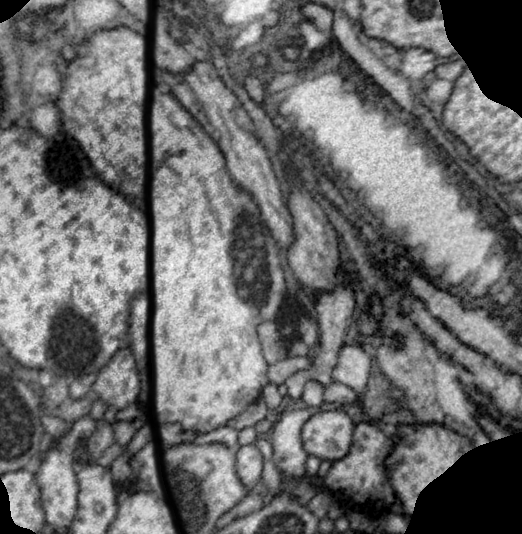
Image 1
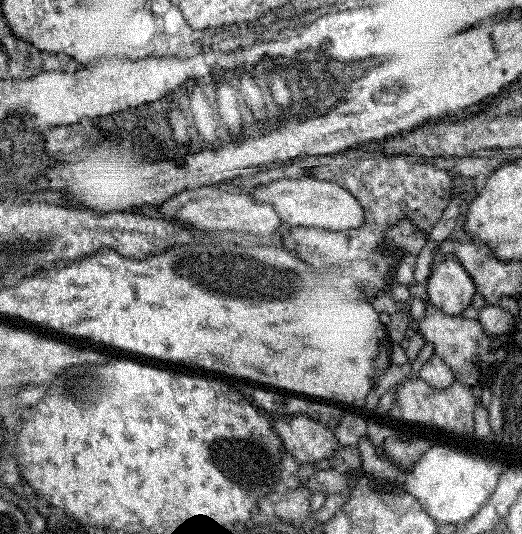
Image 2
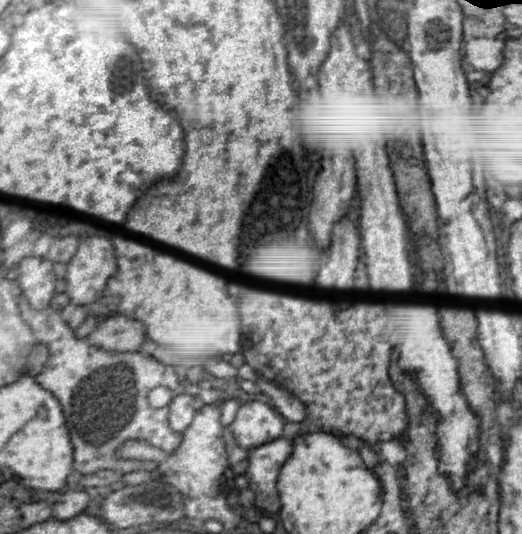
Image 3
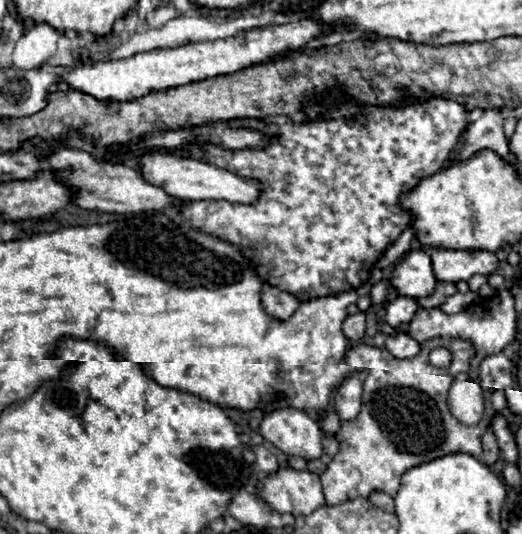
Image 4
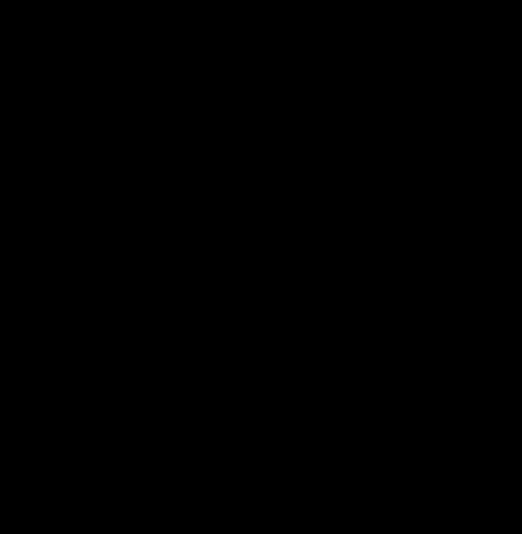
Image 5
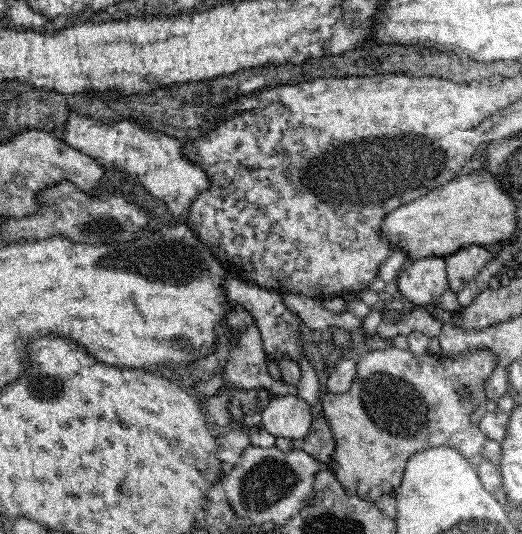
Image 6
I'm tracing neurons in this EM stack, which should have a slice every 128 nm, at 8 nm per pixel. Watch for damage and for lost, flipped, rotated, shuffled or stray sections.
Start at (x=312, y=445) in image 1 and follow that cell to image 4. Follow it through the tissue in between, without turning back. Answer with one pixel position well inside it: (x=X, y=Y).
(x=413, y=277)

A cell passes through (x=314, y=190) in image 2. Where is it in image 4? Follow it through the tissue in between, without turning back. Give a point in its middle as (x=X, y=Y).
(x=191, y=180)

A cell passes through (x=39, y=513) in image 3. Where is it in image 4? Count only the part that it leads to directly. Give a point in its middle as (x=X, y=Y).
(x=511, y=476)

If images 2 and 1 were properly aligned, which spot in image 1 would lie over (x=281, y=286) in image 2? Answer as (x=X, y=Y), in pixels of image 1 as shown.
(x=246, y=279)

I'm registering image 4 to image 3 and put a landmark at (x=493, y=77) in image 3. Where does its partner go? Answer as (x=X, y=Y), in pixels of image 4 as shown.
(x=55, y=33)

